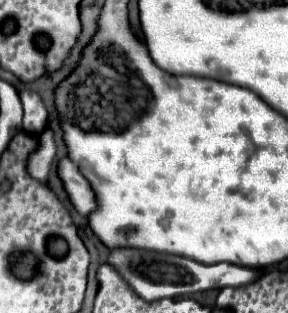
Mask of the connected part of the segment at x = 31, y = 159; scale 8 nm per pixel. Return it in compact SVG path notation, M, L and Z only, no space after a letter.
M44 130L40 134L40 144L38 144L36 152L32 152L28 156L28 160L26 160L28 174L34 180L46 182L48 170L50 170L50 166L54 162L54 154L56 154L56 144L54 144L54 138L52 138L52 130Z

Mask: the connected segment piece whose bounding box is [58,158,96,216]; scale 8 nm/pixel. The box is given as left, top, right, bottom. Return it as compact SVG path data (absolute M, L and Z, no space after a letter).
M62 158L58 162L58 176L60 176L60 180L64 184L64 190L70 198L70 202L74 204L76 212L80 216L88 216L88 212L92 212L96 208L94 192L90 190L90 184L80 174L80 170L72 164L72 160Z

